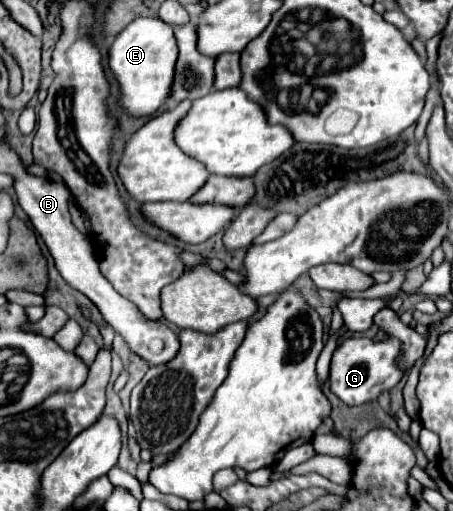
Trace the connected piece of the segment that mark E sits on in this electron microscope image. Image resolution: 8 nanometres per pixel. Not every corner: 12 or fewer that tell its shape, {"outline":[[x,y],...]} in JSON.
{"outline":[[131,21],[109,49],[121,105],[135,117],[169,99],[171,25]]}

